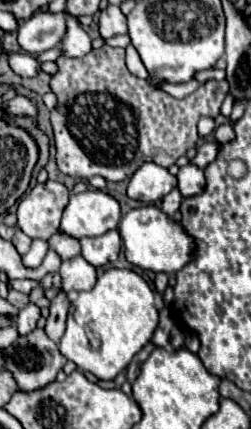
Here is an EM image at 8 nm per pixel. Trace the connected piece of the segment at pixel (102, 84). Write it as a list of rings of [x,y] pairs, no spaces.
[[[102,45],[100,49],[90,51],[80,59],[58,57],[58,71],[50,79],[50,87],[58,97],[58,105],[50,111],[50,123],[54,129],[54,145],[56,145],[56,163],[64,175],[90,179],[94,175],[104,177],[106,181],[124,181],[136,173],[136,169],[146,163],[158,163],[162,167],[170,167],[178,157],[186,155],[188,149],[196,147],[198,141],[198,119],[220,115],[220,105],[228,95],[228,81],[206,81],[192,95],[184,99],[174,99],[166,91],[152,87],[150,81],[134,77],[124,63],[122,47]]]

